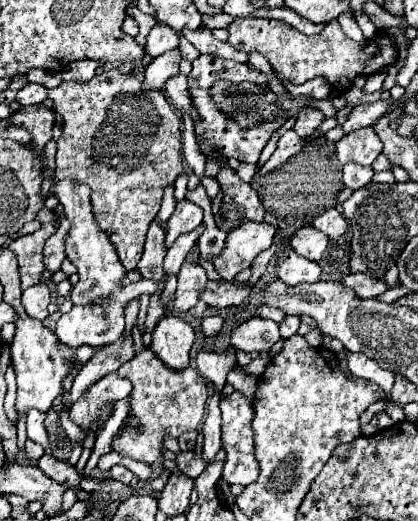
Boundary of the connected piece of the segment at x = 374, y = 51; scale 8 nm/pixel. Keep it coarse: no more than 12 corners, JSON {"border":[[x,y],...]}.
{"border":[[236,17],[228,43],[256,49],[290,83],[324,77],[346,93],[394,65],[396,43],[366,45],[338,21],[306,37],[284,21]]}

